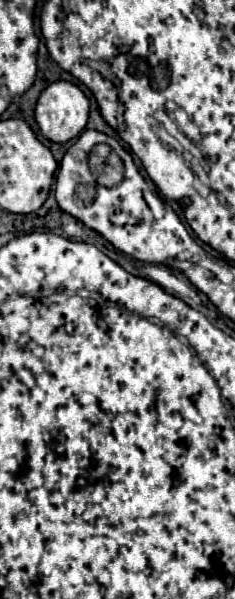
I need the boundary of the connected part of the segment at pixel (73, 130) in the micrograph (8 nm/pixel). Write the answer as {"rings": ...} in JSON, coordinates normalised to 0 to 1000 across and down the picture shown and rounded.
{"rings":[[[230,137],[162,164],[153,204],[221,237],[289,237],[340,227],[383,190],[383,167],[306,137]]]}

